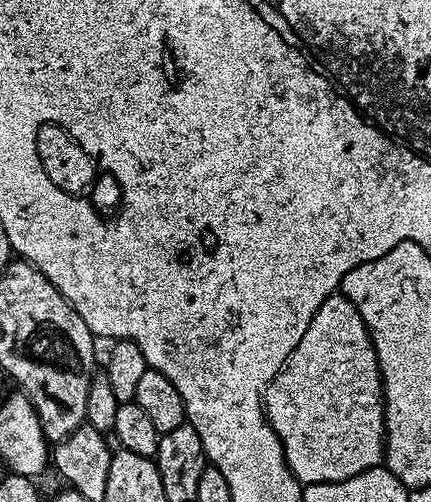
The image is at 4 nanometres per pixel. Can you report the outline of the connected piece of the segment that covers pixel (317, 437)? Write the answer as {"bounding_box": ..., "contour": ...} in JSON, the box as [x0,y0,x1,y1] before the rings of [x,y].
{"bounding_box":[263,294,385,486],"contour":[[[340,294],[328,296],[323,302],[323,306],[319,306],[315,318],[311,318],[311,326],[307,326],[307,334],[303,334],[303,338],[299,338],[299,346],[295,346],[295,350],[291,350],[287,362],[279,370],[279,374],[275,374],[275,378],[267,386],[263,403],[265,406],[265,418],[275,430],[275,434],[283,446],[287,466],[293,471],[293,477],[296,478],[298,484],[302,486],[322,484],[323,482],[343,482],[347,478],[355,478],[355,474],[363,474],[367,470],[378,467],[384,461],[385,387],[381,381],[381,371],[379,370],[379,362],[375,354],[373,340],[369,336],[369,331],[359,314],[359,310],[346,296]]]}

